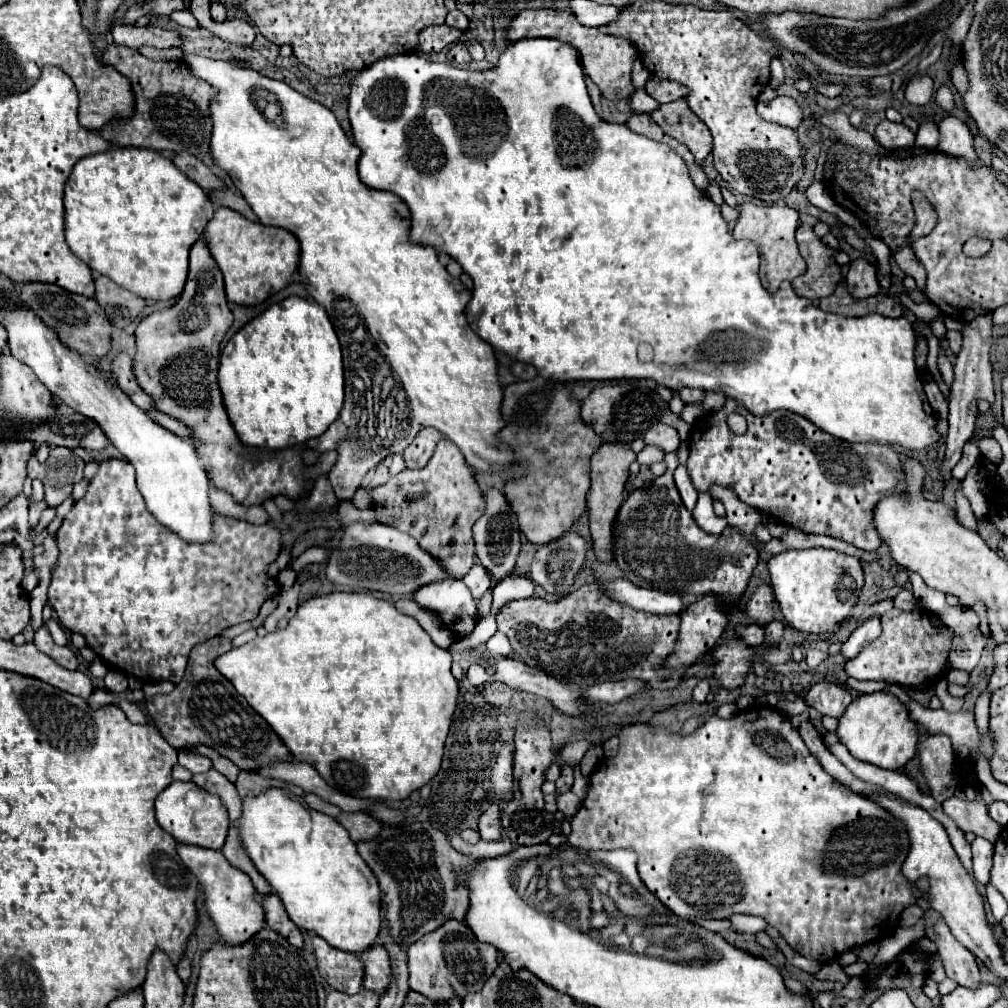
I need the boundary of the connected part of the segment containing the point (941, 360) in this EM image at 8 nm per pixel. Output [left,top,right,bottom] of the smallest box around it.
[937,347,953,387]

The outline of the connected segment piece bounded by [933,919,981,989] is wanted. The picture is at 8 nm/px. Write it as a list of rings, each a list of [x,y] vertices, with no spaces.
[[[939,919],[933,925],[933,929],[935,929],[937,955],[941,957],[941,963],[945,967],[947,977],[957,981],[963,987],[973,989],[973,985],[977,985],[977,981],[981,981],[975,955],[953,937],[945,919]]]

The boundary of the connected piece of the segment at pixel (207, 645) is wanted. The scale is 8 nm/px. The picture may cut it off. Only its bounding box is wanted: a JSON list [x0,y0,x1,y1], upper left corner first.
[147,637,289,769]

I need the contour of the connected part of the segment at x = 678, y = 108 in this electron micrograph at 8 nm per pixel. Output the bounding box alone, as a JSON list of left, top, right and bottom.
[649,99,713,165]

